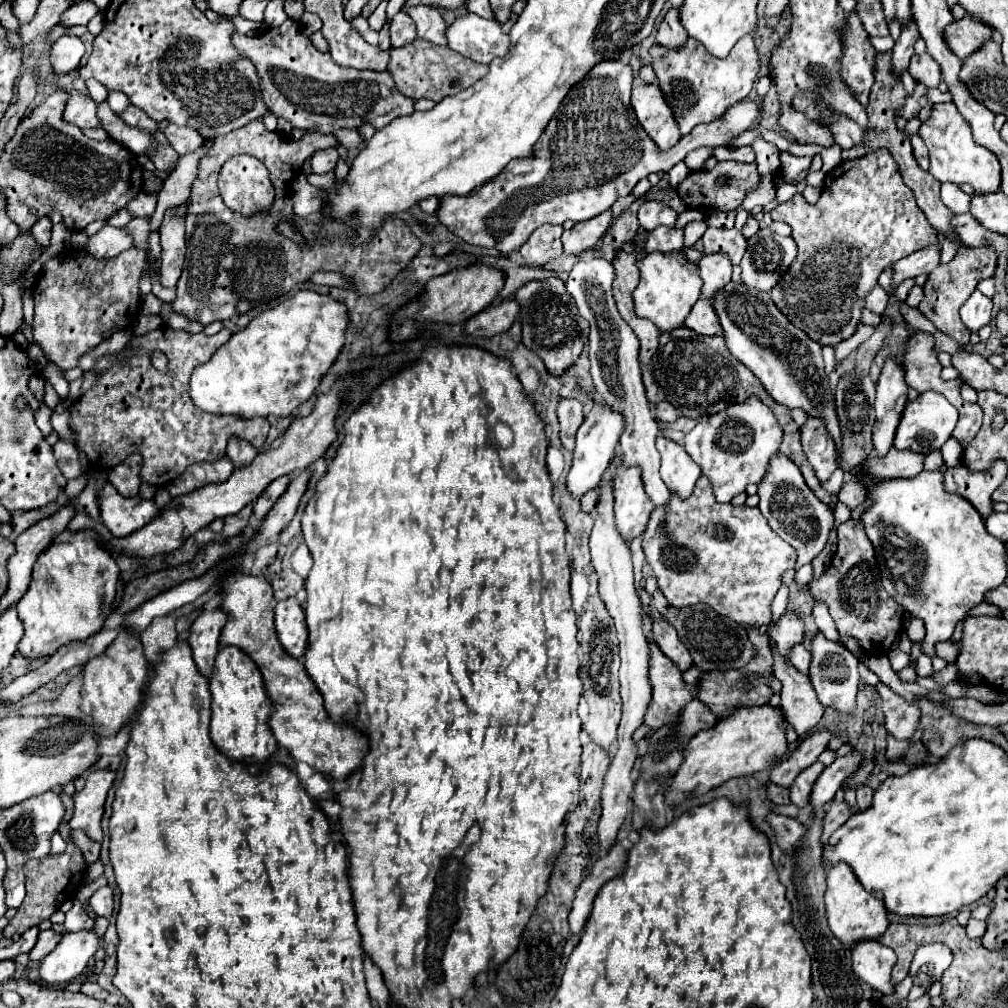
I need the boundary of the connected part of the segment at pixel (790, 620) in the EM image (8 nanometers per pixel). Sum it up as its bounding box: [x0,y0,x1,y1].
[769,613,803,659]

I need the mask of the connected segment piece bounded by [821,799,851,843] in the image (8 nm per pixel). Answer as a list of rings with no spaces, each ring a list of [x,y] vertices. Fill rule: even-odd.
[[[833,799],[829,809],[827,809],[827,815],[825,815],[825,829],[823,829],[823,843],[827,843],[827,839],[851,817],[851,807],[841,801],[841,799]]]

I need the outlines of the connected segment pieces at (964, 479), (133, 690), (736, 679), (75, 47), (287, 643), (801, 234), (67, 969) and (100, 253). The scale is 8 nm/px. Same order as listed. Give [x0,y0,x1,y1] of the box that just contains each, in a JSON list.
[[945,461,1007,517],[81,631,147,737],[693,627,773,717],[49,35,85,75],[275,597,307,659],[771,149,937,347],[41,929,101,987],[85,225,133,259]]

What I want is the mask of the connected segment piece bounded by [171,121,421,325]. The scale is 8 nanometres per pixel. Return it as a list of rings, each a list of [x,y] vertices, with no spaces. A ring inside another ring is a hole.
[[[251,121],[249,125],[215,139],[209,155],[203,157],[199,175],[191,187],[185,221],[187,257],[177,283],[177,299],[171,303],[175,313],[187,315],[201,325],[225,321],[259,305],[279,301],[299,283],[307,283],[315,271],[345,271],[345,275],[355,281],[359,295],[377,295],[389,287],[397,273],[403,271],[421,249],[421,239],[417,239],[399,217],[385,217],[379,233],[375,233],[375,237],[365,245],[351,245],[349,239],[353,237],[353,231],[337,221],[333,223],[323,213],[309,219],[295,219],[291,191],[287,187],[291,177],[297,175],[303,161],[315,151],[337,145],[339,141],[335,135],[323,135],[317,131],[307,131],[303,139],[289,141],[273,131],[267,131],[261,121]],[[241,153],[259,157],[259,161],[263,161],[269,169],[273,185],[279,185],[275,207],[269,213],[243,217],[239,213],[231,213],[231,209],[227,209],[219,197],[217,177],[221,165],[233,155]],[[283,217],[301,231],[305,245],[297,245],[275,229]]]

